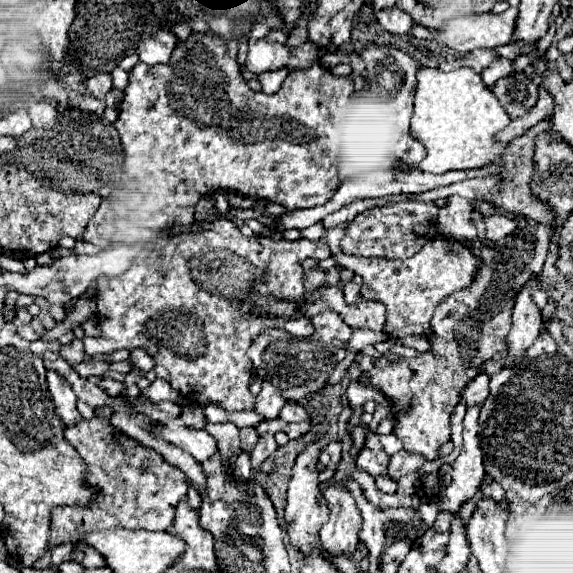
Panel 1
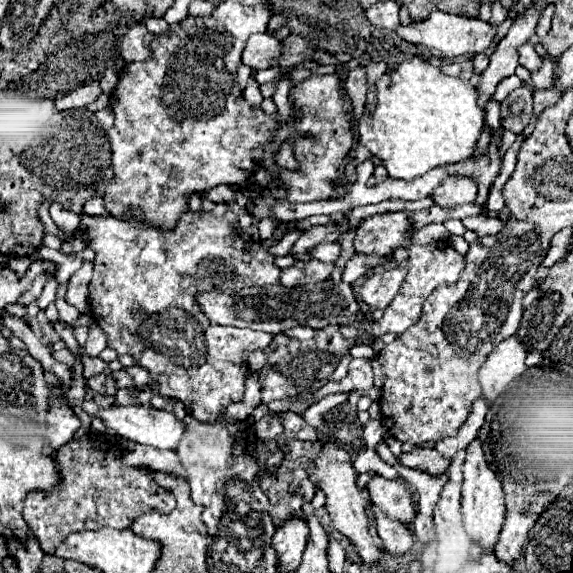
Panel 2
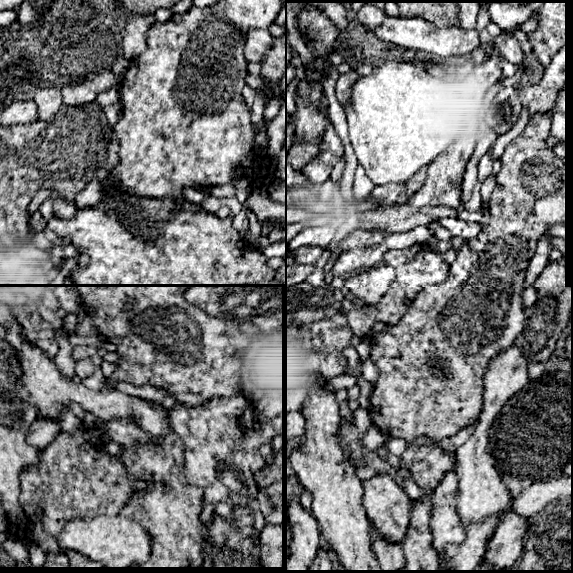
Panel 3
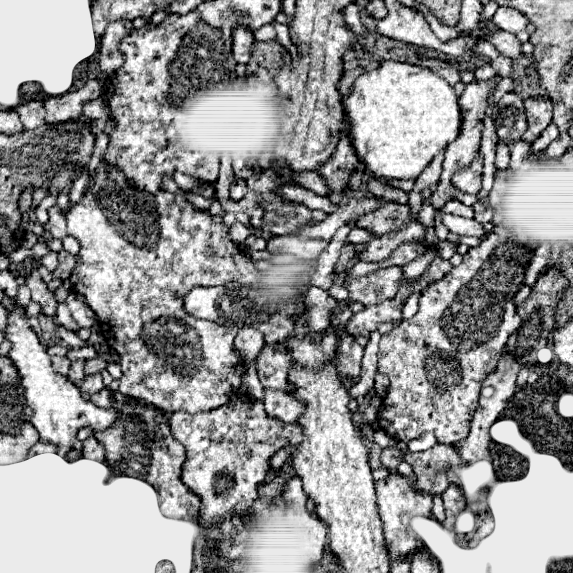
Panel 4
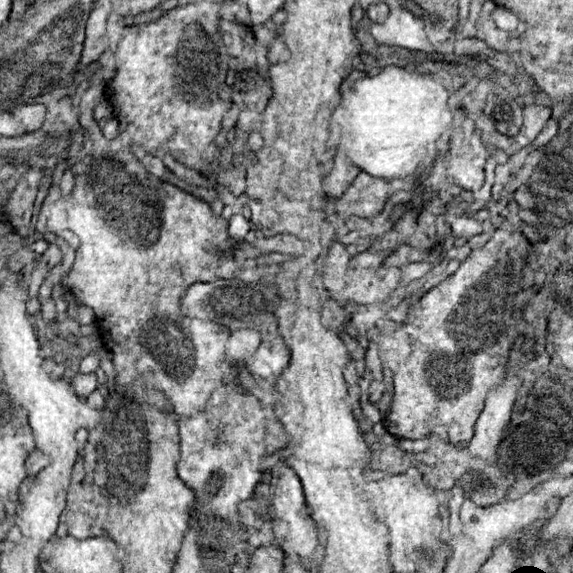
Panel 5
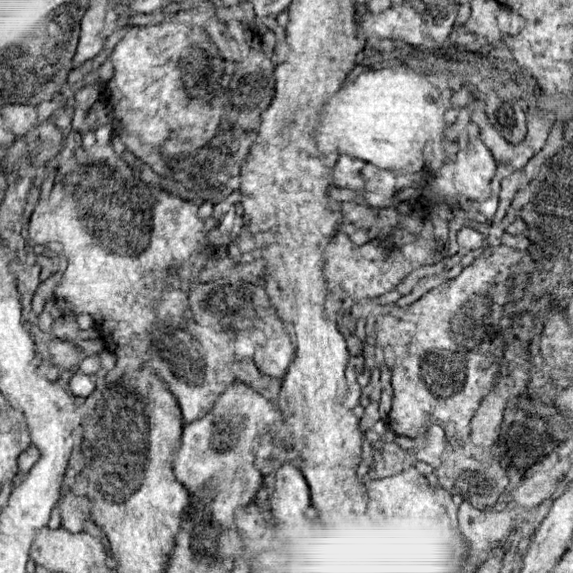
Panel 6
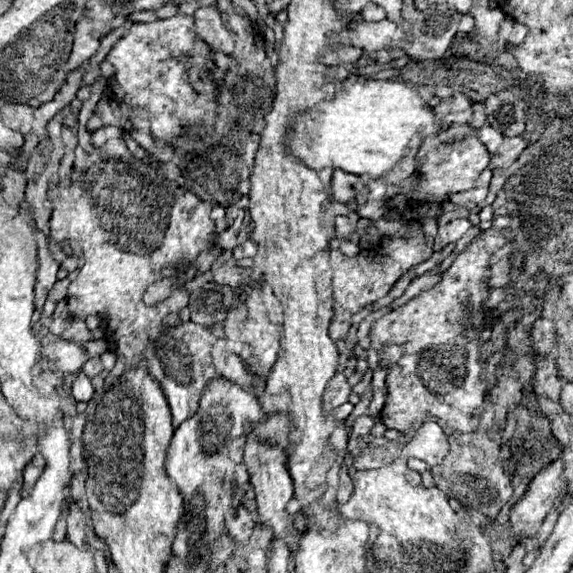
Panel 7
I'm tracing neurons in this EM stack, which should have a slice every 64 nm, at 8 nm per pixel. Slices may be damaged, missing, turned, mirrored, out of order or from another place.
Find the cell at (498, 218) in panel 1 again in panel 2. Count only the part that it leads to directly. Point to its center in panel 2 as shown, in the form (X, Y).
(484, 226)

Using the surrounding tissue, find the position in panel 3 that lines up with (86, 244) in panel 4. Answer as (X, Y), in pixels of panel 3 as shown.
(83, 242)

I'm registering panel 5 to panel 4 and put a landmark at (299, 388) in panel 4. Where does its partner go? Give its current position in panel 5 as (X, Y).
(298, 389)

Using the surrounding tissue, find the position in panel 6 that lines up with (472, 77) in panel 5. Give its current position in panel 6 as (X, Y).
(474, 75)

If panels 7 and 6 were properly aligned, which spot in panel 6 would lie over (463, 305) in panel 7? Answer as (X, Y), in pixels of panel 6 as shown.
(466, 316)

